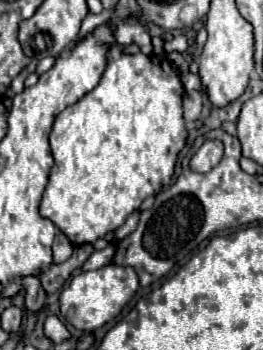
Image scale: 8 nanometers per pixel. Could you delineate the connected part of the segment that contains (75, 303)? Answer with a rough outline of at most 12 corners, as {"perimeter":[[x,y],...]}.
{"perimeter":[[110,263],[60,293],[62,317],[94,331],[134,297],[138,275]]}

